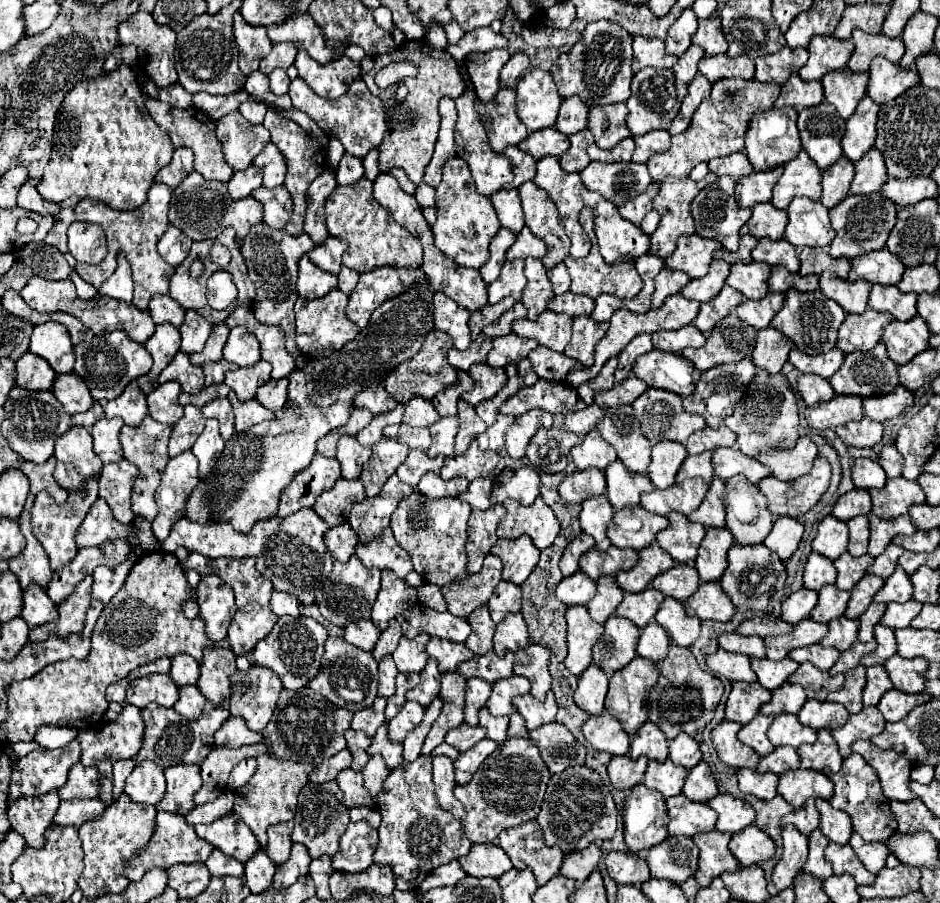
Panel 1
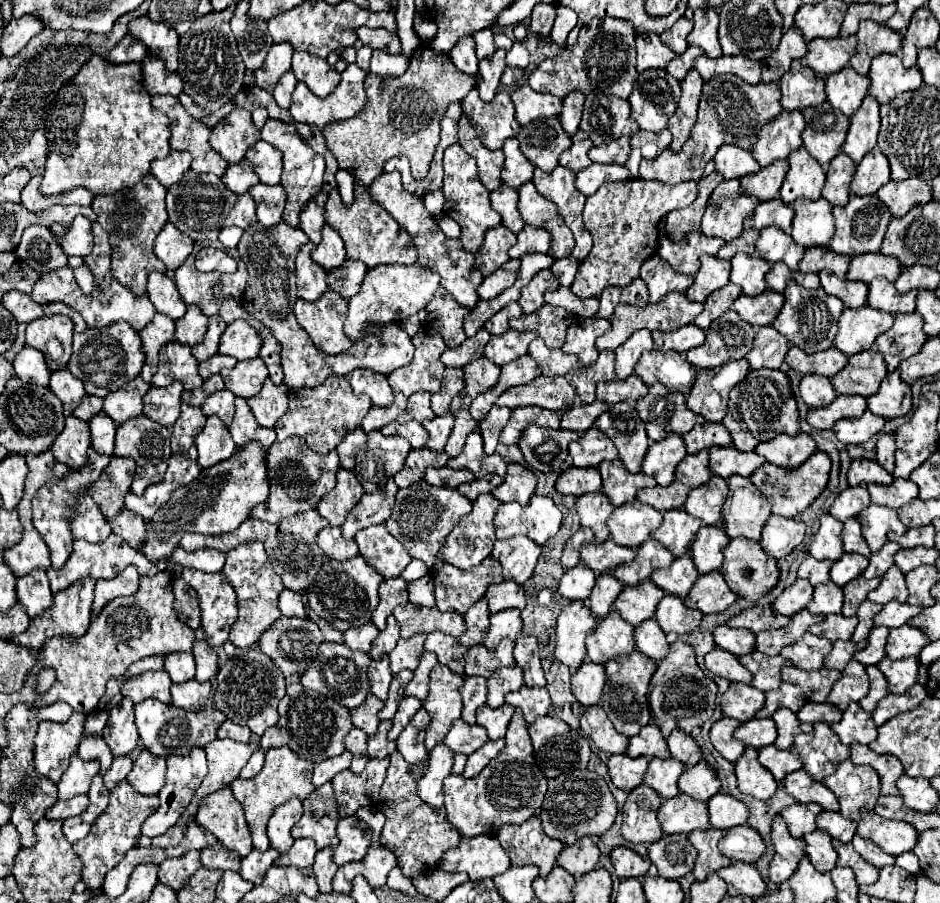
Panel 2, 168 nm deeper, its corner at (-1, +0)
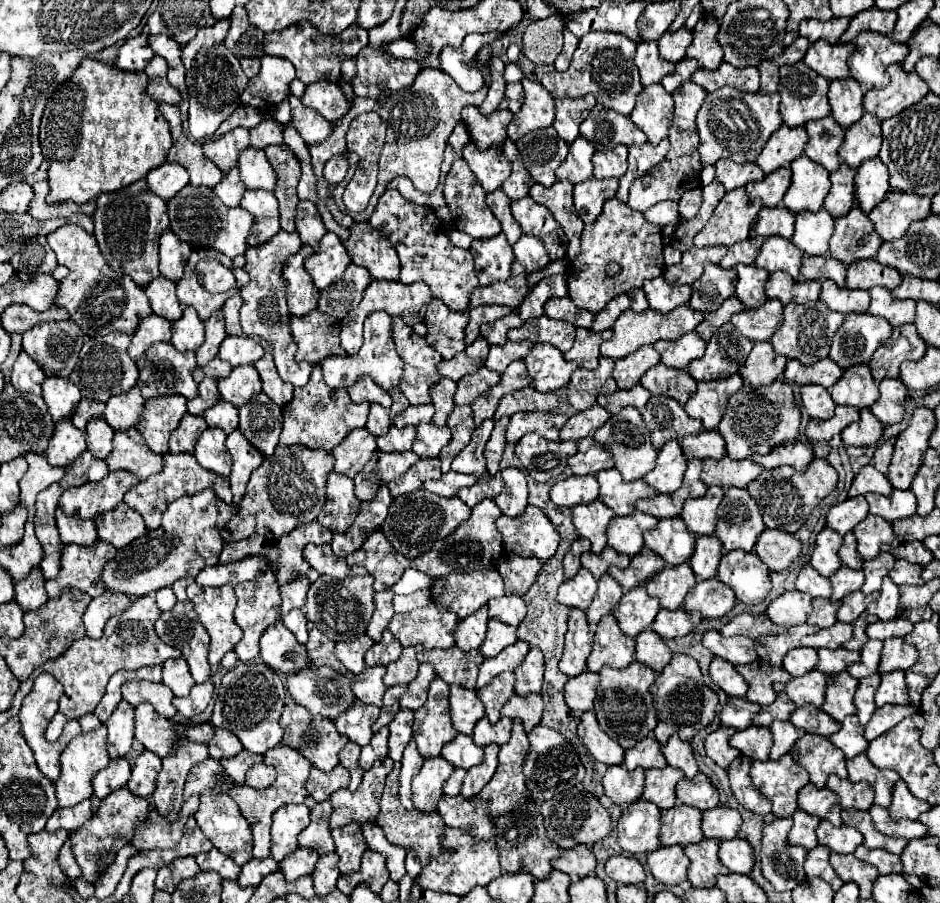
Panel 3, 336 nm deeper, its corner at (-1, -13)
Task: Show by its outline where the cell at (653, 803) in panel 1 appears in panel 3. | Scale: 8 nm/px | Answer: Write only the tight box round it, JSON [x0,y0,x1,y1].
[619,798,661,854]

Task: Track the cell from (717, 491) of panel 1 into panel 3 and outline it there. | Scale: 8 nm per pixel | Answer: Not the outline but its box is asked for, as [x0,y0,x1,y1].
[681,486,723,534]

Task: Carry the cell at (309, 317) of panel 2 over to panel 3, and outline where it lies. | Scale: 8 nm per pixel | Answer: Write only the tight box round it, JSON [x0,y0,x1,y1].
[291,310,345,364]

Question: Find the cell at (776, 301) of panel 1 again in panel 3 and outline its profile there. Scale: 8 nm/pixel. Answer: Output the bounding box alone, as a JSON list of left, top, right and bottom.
[731,300,783,342]

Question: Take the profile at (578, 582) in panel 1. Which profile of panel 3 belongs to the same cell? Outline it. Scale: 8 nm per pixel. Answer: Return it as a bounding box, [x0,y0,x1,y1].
[557,568,597,610]

